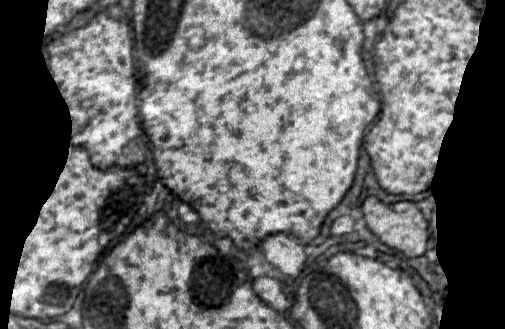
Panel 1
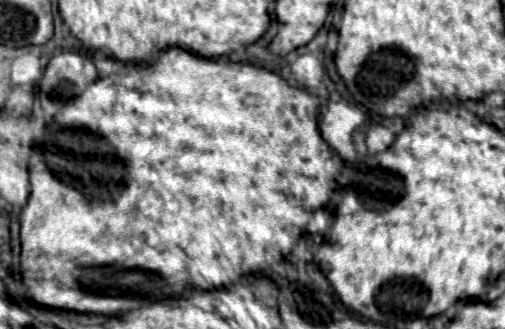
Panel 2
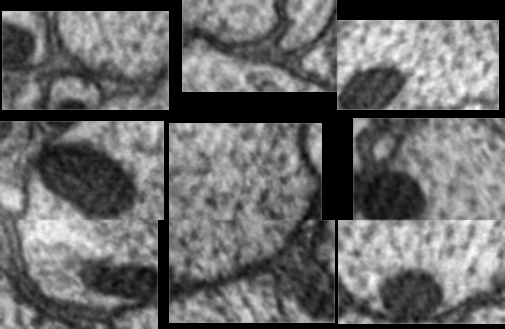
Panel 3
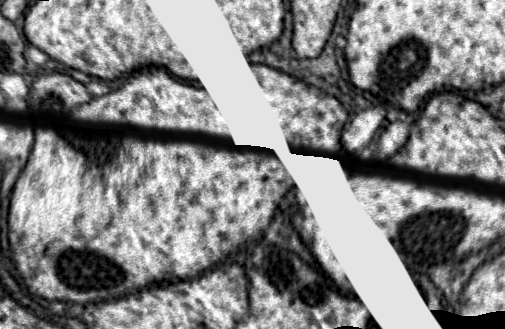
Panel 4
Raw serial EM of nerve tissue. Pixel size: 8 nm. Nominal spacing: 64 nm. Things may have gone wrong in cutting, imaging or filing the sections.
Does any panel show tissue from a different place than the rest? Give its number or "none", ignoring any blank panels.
none

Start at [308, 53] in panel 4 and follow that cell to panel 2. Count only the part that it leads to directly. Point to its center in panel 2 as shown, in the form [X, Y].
[302, 12]

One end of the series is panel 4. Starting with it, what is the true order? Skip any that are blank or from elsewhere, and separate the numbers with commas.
4, 1, 2, 3

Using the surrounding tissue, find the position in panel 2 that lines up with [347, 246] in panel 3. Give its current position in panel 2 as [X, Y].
[349, 251]

